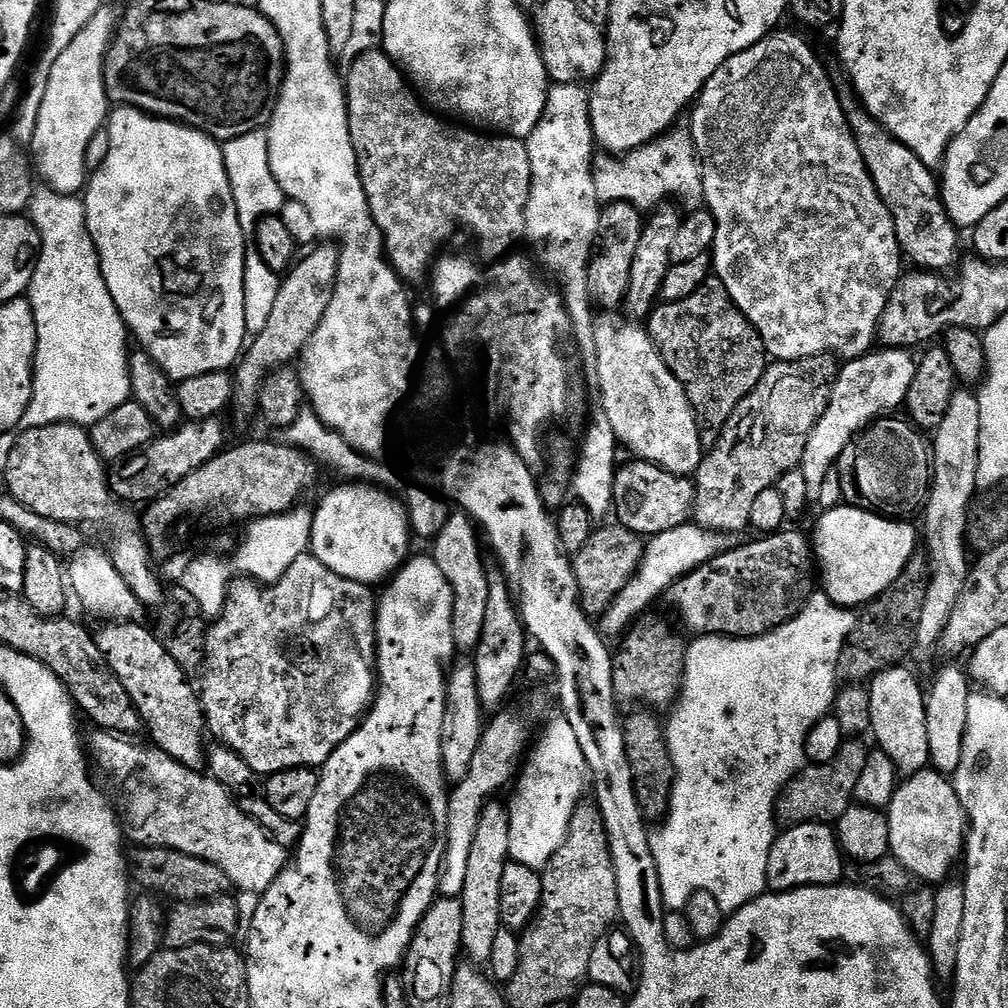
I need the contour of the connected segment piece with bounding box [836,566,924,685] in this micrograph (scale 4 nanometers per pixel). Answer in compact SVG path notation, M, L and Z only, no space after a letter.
M912 566L905 568L901 576L880 595L879 600L873 600L859 613L854 630L848 636L848 641L844 643L844 649L840 651L840 660L836 664L836 675L841 681L863 685L871 681L872 677L878 675L879 672L907 661L904 659L907 658L908 651L910 653L913 651L916 627L918 618L922 618L922 602L924 601L923 595L918 594L918 588L916 592L914 569L915 567Z

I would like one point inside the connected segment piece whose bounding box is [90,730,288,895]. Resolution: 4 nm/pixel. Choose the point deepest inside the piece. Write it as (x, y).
(160, 804)

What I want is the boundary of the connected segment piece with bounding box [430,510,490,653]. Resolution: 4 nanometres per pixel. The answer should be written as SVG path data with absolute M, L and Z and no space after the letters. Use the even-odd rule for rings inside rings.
M456 510L449 515L446 526L442 526L442 534L436 536L431 545L433 548L430 549L431 555L438 562L438 570L442 570L442 574L446 574L446 582L450 582L453 598L452 633L461 653L471 653L480 645L482 626L486 622L486 606L490 598L490 577L484 569L479 539L481 537L472 517L463 510Z

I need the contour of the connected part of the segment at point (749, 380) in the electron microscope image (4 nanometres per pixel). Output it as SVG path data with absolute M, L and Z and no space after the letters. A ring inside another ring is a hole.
M710 278L682 302L660 302L647 317L648 335L662 354L666 366L684 384L686 394L703 429L705 445L712 446L734 410L758 386L770 357L758 330L738 310L726 286Z

